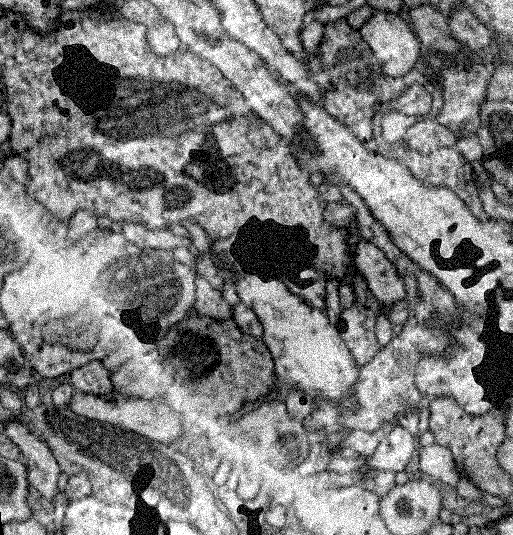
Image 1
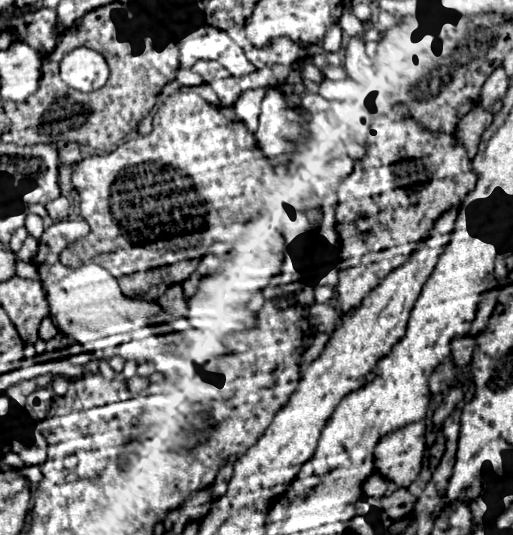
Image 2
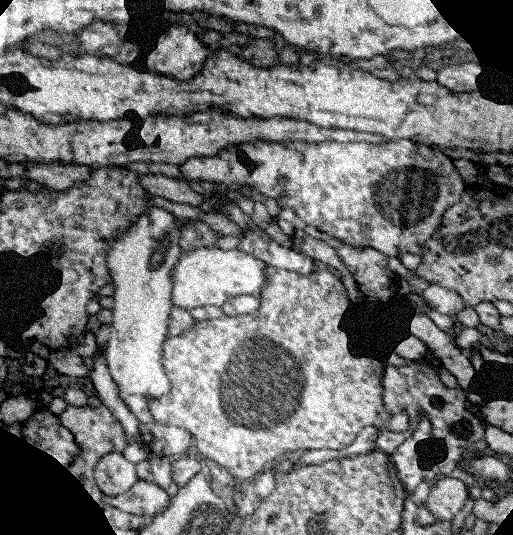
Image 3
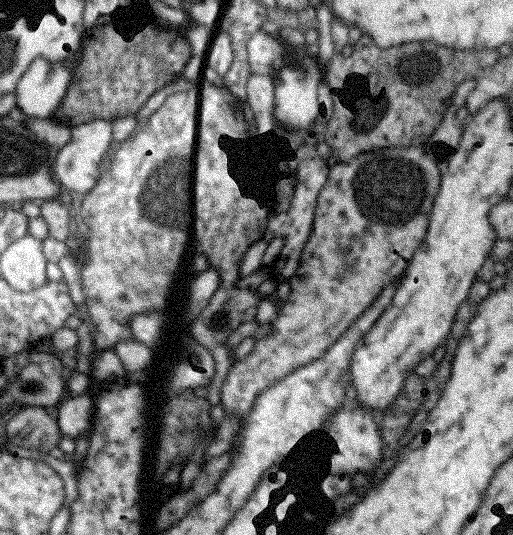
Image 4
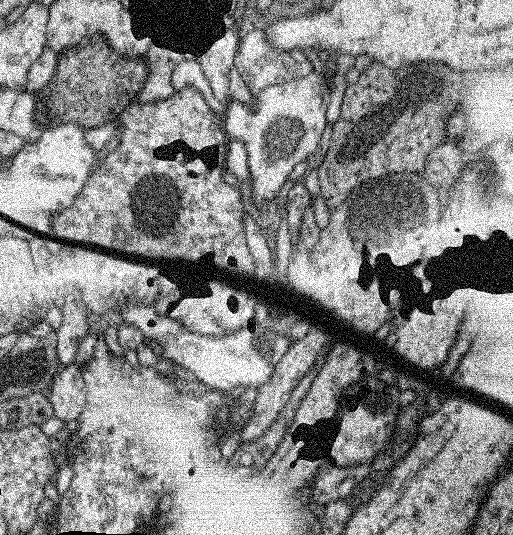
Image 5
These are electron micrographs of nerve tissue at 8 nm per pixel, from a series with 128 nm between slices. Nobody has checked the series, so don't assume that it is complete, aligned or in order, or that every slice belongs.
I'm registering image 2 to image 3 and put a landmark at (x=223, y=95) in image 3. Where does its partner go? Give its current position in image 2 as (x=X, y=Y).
(x=383, y=386)

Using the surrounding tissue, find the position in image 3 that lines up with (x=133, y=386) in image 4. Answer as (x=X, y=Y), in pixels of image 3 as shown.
(x=72, y=330)

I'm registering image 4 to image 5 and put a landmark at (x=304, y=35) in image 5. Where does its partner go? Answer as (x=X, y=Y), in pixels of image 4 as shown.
(x=297, y=18)

